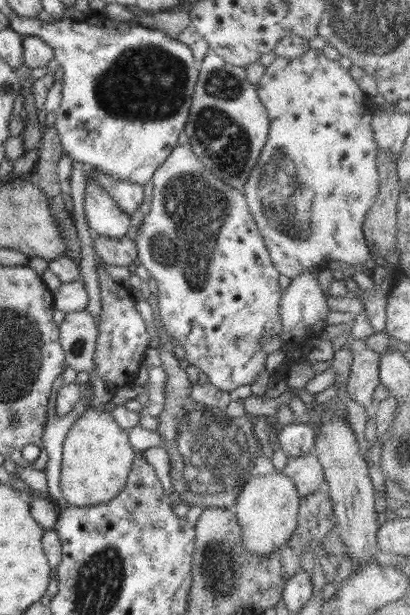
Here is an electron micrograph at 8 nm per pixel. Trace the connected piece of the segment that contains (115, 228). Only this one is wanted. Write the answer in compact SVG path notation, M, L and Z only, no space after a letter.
M89 176L84 192L85 218L93 233L107 238L128 236L131 215L119 205Z

